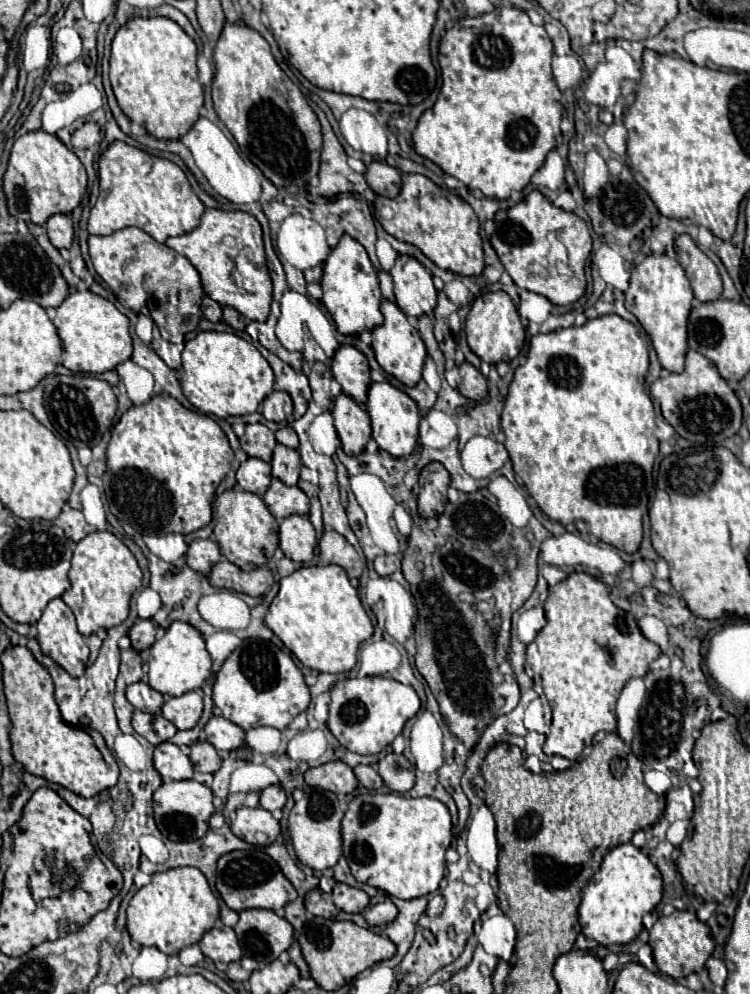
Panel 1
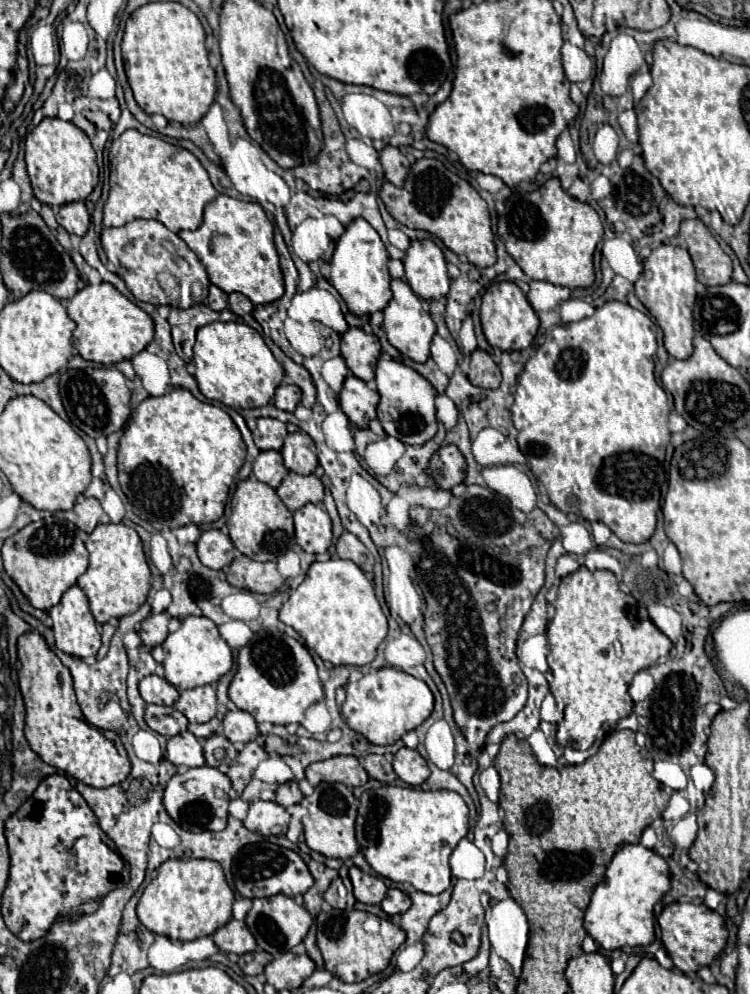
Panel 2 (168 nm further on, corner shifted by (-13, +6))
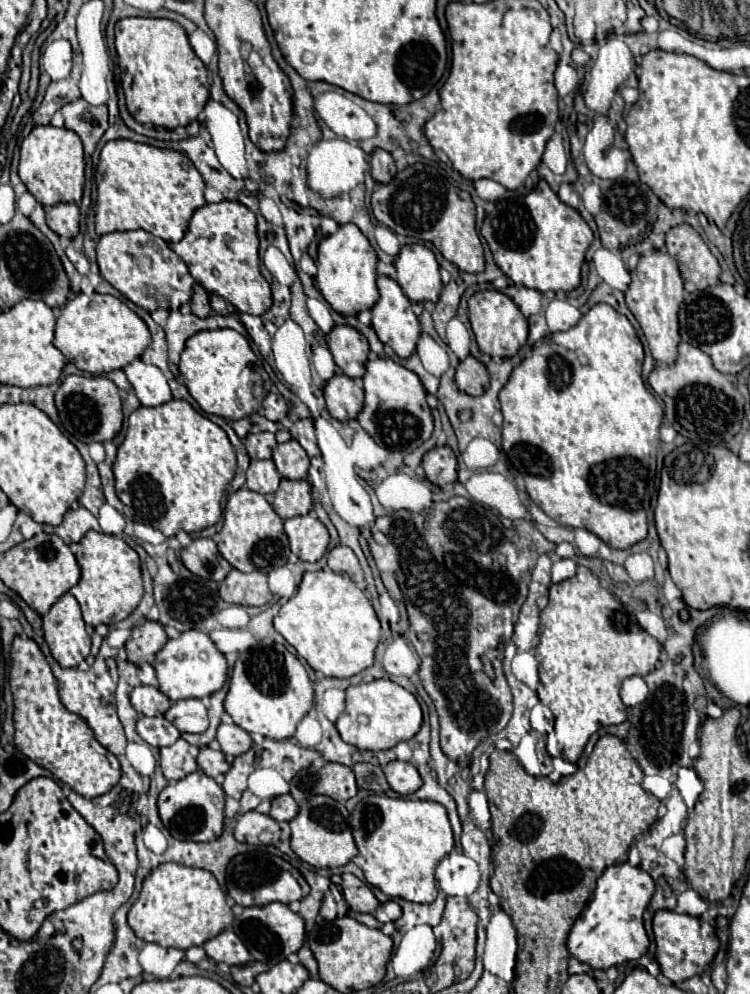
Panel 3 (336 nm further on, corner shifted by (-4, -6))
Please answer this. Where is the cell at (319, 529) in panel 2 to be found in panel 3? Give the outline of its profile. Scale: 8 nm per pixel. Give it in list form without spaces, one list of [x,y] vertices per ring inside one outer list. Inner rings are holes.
[[[299,515],[285,521],[291,551],[301,561],[319,561],[327,553],[329,533],[325,525],[313,515]]]

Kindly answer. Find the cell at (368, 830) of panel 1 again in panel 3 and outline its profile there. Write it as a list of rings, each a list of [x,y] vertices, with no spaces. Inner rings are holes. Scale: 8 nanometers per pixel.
[[[369,795],[355,805],[351,827],[357,849],[365,859],[363,873],[369,885],[379,887],[389,897],[401,897],[413,903],[435,901],[435,867],[455,845],[443,805],[435,801]]]

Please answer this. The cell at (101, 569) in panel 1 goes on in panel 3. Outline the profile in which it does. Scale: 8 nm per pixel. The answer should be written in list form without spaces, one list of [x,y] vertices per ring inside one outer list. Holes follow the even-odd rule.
[[[89,531],[77,543],[75,557],[81,565],[81,579],[75,587],[71,587],[69,593],[75,595],[75,599],[79,601],[85,623],[91,627],[97,627],[101,623],[111,625],[131,615],[131,611],[139,605],[143,597],[139,555],[115,535]]]

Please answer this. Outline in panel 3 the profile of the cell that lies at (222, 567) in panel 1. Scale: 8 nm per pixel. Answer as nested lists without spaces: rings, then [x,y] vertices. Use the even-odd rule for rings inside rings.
[[[231,569],[225,581],[219,583],[221,599],[237,605],[267,605],[271,601],[271,591],[267,587],[267,575],[253,571],[243,573],[239,569]]]

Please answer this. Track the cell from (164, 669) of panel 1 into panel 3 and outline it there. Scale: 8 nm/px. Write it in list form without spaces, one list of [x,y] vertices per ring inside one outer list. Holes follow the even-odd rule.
[[[199,629],[185,631],[177,639],[169,639],[157,653],[153,667],[157,671],[159,689],[173,701],[189,697],[203,699],[219,691],[227,681],[227,661],[223,653],[215,647],[211,637]]]

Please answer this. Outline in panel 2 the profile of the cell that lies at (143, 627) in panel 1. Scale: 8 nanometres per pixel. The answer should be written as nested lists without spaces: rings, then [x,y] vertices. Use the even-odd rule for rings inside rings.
[[[166,613],[150,615],[150,617],[146,617],[146,619],[142,621],[142,627],[140,627],[138,635],[140,635],[140,639],[144,641],[144,645],[146,645],[148,649],[160,645],[160,643],[166,639],[166,635],[168,635],[168,621],[170,621],[170,619],[168,619]]]

